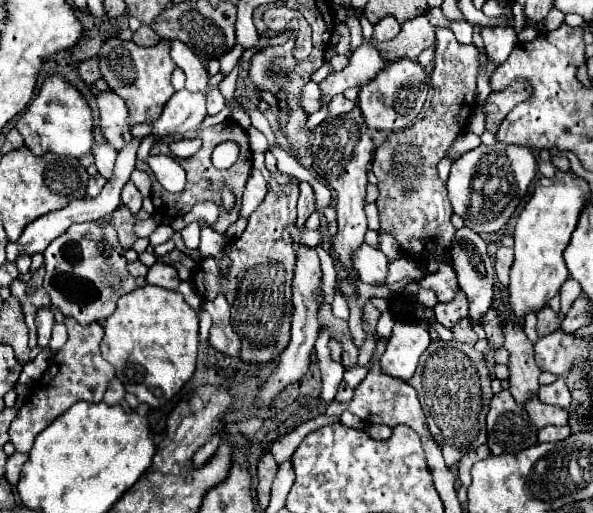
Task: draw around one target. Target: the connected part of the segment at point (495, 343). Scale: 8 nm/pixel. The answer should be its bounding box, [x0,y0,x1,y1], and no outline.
[482,307,504,349]

